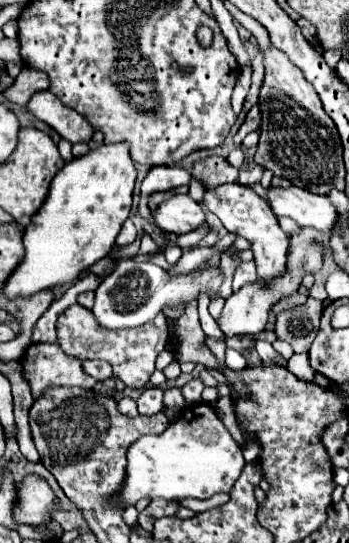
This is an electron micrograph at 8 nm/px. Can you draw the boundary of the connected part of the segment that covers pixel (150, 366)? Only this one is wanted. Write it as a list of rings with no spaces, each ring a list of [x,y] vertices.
[[[81,305],[67,307],[57,317],[57,341],[61,349],[77,359],[103,359],[113,365],[113,373],[127,385],[127,387],[145,387],[149,377],[155,371],[155,359],[165,349],[167,341],[167,317],[159,313],[151,323],[145,323],[135,329],[123,331],[109,331],[97,325],[93,313]]]

